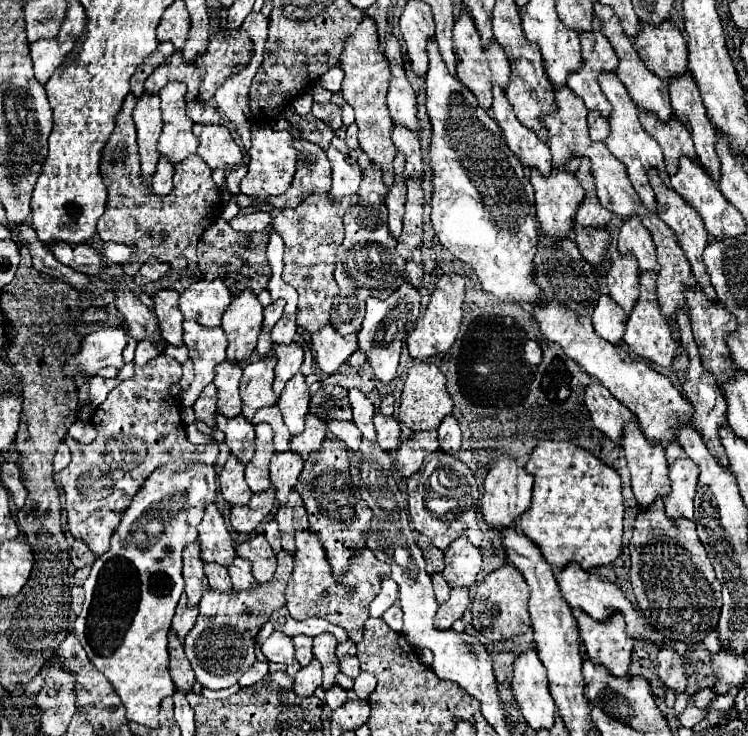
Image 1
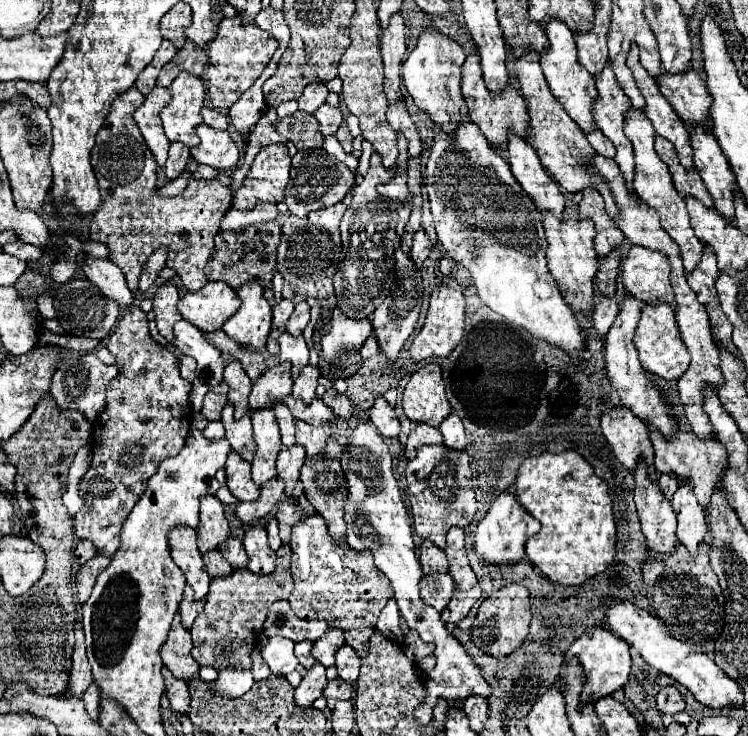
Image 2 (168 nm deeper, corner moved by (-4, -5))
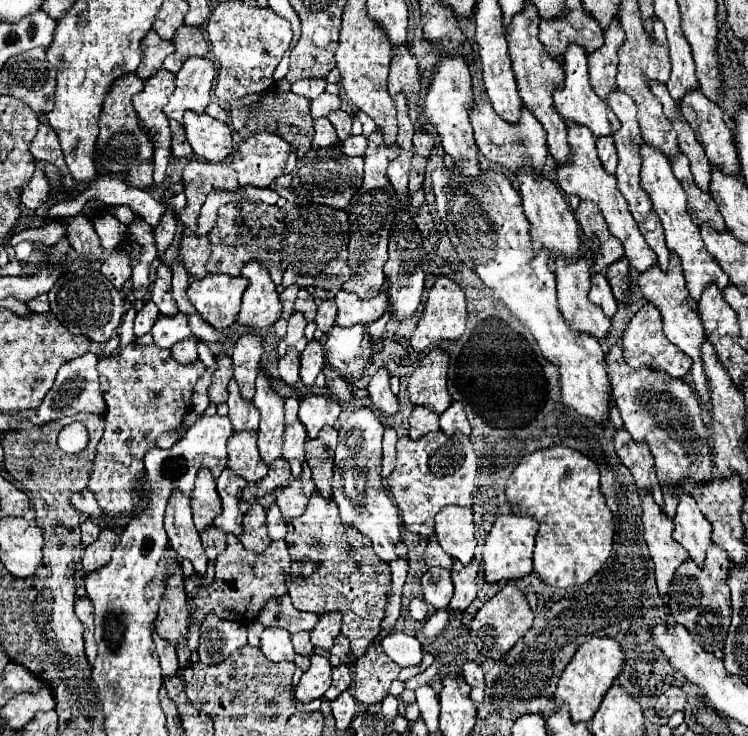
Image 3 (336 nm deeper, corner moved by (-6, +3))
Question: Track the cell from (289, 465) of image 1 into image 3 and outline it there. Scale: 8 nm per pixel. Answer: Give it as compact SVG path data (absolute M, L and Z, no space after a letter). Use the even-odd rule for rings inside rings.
M299 421L287 425L283 435L283 459L291 465L293 477L301 475L301 467L305 463L305 441L307 431Z

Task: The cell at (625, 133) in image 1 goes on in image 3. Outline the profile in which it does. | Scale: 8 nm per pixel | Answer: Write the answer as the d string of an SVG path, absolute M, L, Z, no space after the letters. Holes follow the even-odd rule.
M641 143L639 145L641 149L641 157L643 157L643 167L641 167L641 187L647 191L647 195L651 197L651 203L653 203L653 209L655 213L659 215L661 223L663 223L663 229L665 229L665 239L667 239L667 247L671 251L675 251L679 257L681 257L681 263L683 263L683 273L685 273L685 279L687 279L687 289L689 289L689 295L699 301L701 293L703 293L703 287L709 285L709 283L717 283L719 289L723 289L727 283L729 283L729 277L725 275L725 271L721 271L721 267L717 267L717 261L713 259L713 255L709 255L705 251L705 245L703 245L703 239L699 235L699 227L691 221L689 213L687 213L687 197L685 197L685 191L681 191L681 185L677 183L673 171L671 171L671 165L667 161L667 157L657 151L653 145L649 143Z

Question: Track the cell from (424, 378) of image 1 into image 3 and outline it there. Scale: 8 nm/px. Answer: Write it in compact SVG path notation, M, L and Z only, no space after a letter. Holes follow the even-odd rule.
M435 349L419 361L407 385L413 405L429 407L435 413L443 413L451 405L451 395L447 391L447 367L449 355Z

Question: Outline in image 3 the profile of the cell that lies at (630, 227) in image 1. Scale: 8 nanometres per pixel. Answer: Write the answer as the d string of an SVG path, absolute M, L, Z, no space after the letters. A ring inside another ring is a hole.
M671 255L669 259L669 269L661 271L661 267L653 265L653 269L643 271L637 275L637 285L643 293L643 297L657 305L657 309L663 315L663 331L665 335L683 351L693 359L693 367L691 367L691 377L695 383L695 389L703 401L705 407L709 407L709 389L707 389L707 379L703 373L703 363L701 363L701 341L703 341L703 327L701 327L701 319L697 319L697 315L691 311L691 307L687 305L687 287L685 287L685 277L681 271L681 259L677 259L677 255Z

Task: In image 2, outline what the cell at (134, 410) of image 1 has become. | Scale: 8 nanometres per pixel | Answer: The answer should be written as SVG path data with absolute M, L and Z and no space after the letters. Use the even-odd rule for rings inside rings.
M139 305L127 307L107 349L121 359L119 375L109 383L107 407L93 423L93 463L79 489L89 509L75 515L75 533L79 539L93 541L101 555L113 557L119 549L121 527L143 495L147 479L165 457L183 449L189 431L191 383L179 375L175 355L151 339L147 317Z

